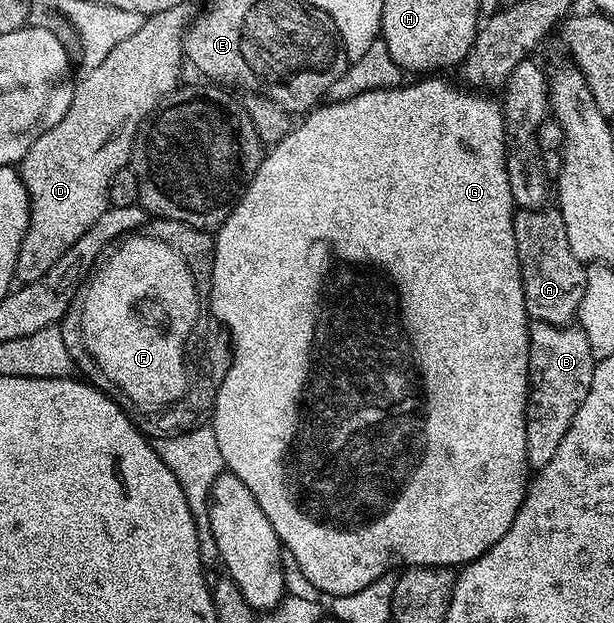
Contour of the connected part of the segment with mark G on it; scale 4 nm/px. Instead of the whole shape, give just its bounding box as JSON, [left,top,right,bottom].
[210,77,531,597]

